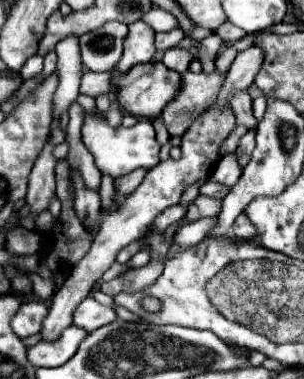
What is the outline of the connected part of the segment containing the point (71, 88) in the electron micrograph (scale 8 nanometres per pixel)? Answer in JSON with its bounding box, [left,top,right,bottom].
[51,35,83,129]

